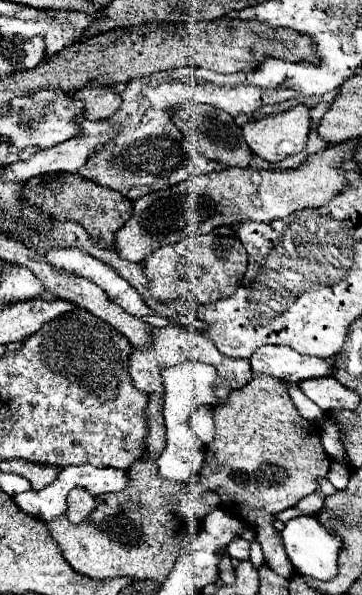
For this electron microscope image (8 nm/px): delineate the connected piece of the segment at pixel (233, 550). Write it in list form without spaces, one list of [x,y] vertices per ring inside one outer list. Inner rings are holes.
[[[236,537],[236,541],[228,545],[228,553],[234,559],[248,559],[248,551],[250,551],[250,543],[244,541],[244,537]]]

